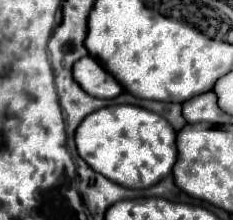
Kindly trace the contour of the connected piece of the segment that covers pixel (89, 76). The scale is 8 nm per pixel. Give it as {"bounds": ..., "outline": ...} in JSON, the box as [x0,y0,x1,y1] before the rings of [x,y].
{"bounds":[73,55,123,99],"outline":[[[89,55],[81,57],[73,65],[73,79],[91,97],[115,99],[119,93],[123,93],[121,85],[117,85],[117,79],[111,73],[105,73],[105,69]]]}

